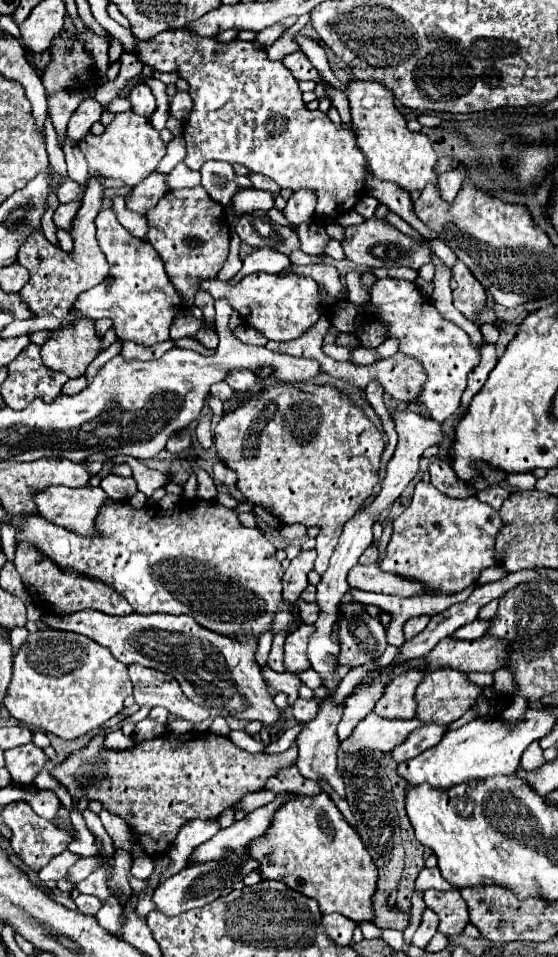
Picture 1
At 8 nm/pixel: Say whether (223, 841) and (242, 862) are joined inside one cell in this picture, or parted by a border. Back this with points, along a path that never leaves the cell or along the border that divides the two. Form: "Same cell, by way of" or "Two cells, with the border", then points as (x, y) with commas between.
Two cells, with the border (187, 866), (222, 859), (227, 851), (242, 853), (244, 848), (252, 842)

